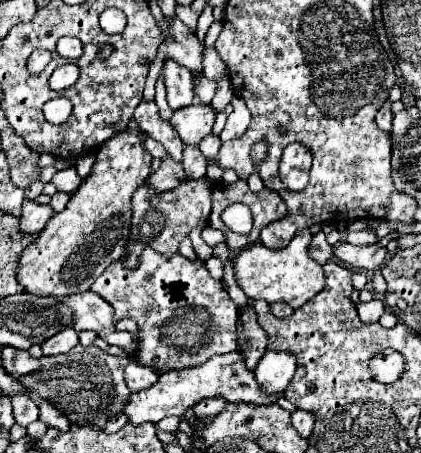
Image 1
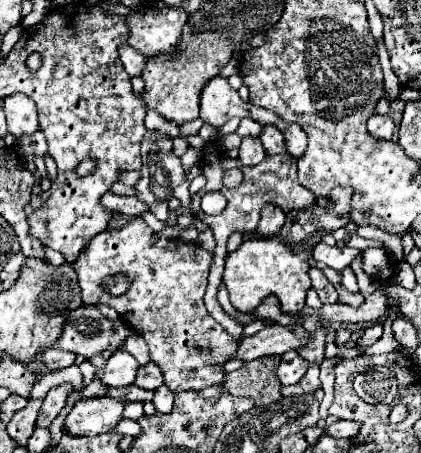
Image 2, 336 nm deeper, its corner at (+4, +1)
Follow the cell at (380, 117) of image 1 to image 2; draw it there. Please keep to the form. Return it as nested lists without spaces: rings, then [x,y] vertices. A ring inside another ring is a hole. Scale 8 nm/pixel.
[[[372,115],[368,119],[368,131],[374,135],[374,137],[380,137],[380,139],[392,139],[394,135],[394,123],[388,115]]]

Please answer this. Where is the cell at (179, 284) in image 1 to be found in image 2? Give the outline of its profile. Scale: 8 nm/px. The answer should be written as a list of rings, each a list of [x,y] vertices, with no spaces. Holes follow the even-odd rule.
[[[134,219],[122,229],[102,231],[98,233],[82,251],[80,257],[74,261],[74,271],[78,273],[78,283],[82,287],[82,301],[86,305],[110,305],[114,307],[120,317],[144,337],[146,345],[150,347],[150,359],[160,367],[164,375],[164,385],[170,391],[200,391],[210,385],[218,385],[224,379],[224,369],[218,369],[218,363],[226,363],[230,355],[238,349],[238,339],[228,337],[224,329],[214,321],[214,317],[206,311],[202,301],[206,283],[208,283],[208,269],[212,263],[212,253],[204,251],[200,243],[186,243],[180,239],[154,239],[154,231],[144,223],[144,219]],[[124,273],[132,283],[126,293],[112,295],[104,289],[104,279]]]

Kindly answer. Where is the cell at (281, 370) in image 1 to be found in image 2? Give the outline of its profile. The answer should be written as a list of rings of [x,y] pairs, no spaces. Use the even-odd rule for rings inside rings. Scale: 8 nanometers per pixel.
[[[288,351],[282,355],[282,361],[278,365],[276,375],[282,385],[294,385],[302,379],[306,369],[308,369],[308,361],[302,359],[296,351]]]

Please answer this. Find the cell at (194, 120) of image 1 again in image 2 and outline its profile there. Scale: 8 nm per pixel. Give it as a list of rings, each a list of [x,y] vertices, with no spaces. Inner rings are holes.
[[[224,77],[210,79],[200,93],[200,119],[216,129],[232,117],[248,117],[248,107]]]

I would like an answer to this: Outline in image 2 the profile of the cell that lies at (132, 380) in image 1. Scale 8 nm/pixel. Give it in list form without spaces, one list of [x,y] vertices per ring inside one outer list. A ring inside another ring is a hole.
[[[154,361],[142,365],[138,369],[138,375],[136,375],[136,381],[134,381],[138,387],[142,389],[158,389],[162,385],[162,373],[158,369],[158,365]]]

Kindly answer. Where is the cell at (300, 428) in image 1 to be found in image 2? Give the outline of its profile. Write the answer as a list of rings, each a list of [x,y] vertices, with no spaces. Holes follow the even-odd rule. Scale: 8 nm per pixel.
[[[338,419],[336,423],[332,423],[324,429],[324,433],[330,437],[352,437],[356,431],[358,431],[358,423],[342,421],[342,419]]]

